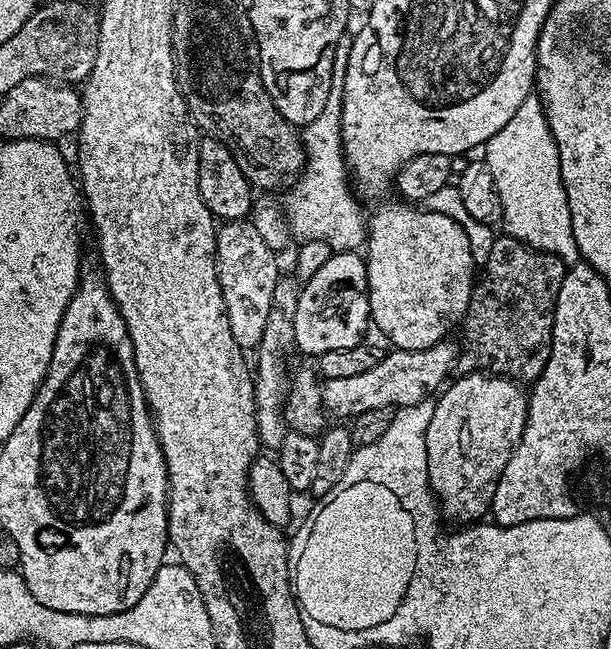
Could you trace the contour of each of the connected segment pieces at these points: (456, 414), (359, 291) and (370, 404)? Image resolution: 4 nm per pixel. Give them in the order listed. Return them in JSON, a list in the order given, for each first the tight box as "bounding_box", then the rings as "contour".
[{"bounding_box":[422,370,528,526],"contour":[[[480,370],[469,371],[461,380],[454,380],[439,393],[440,401],[437,399],[433,403],[432,411],[427,417],[426,427],[422,432],[426,438],[424,462],[428,486],[438,501],[441,513],[447,519],[449,516],[450,519],[457,520],[457,525],[467,526],[483,521],[489,515],[498,478],[508,464],[513,448],[522,438],[522,430],[528,425],[528,392],[520,389],[523,387],[507,376],[494,376]]]},{"bounding_box":[294,251,370,358],"contour":[[[359,251],[333,252],[328,262],[319,267],[318,272],[302,284],[299,289],[297,313],[294,314],[295,347],[301,348],[309,358],[326,354],[326,350],[346,350],[365,339],[364,331],[370,328],[368,310],[368,266]]]},{"bounding_box":[320,338,458,418],"contour":[[[448,338],[439,340],[437,344],[426,350],[406,350],[405,348],[392,350],[389,351],[389,356],[388,353],[381,355],[378,366],[366,370],[366,374],[358,374],[354,378],[324,380],[320,397],[324,403],[325,413],[329,417],[351,418],[362,414],[362,410],[378,410],[378,406],[405,408],[431,397],[433,395],[431,392],[435,393],[449,379],[448,371],[451,370],[452,364],[454,368],[457,363],[458,348],[457,345],[455,348],[450,341],[451,339]]]}]

